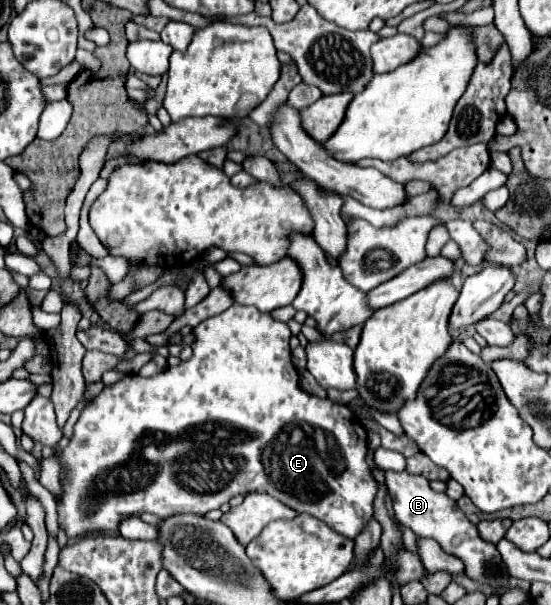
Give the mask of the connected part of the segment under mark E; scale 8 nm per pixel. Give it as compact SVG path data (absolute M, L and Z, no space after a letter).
M233 304L225 312L211 316L203 320L199 326L193 328L195 342L191 344L193 356L187 362L181 362L179 366L167 368L159 372L157 376L143 378L139 374L127 374L121 380L109 384L103 388L103 392L89 404L85 406L81 418L75 424L75 434L69 442L69 446L63 448L63 464L71 470L71 484L63 486L63 500L59 504L59 524L65 528L69 538L87 534L87 532L105 532L105 530L117 530L119 522L127 516L139 516L143 512L155 514L159 520L165 520L175 514L197 514L205 516L209 510L219 508L221 504L229 502L233 496L247 496L251 492L265 492L271 494L273 498L281 500L289 508L295 508L299 514L311 514L331 528L335 528L339 534L349 536L355 540L363 528L369 524L373 518L373 500L379 492L377 482L371 476L369 464L365 462L367 456L367 434L365 428L359 424L355 414L349 410L345 404L335 404L329 398L319 398L313 394L307 394L299 386L299 374L291 362L291 348L289 348L289 338L291 330L287 324L277 322L271 318L267 312L259 312L253 306L243 306L243 304Z

